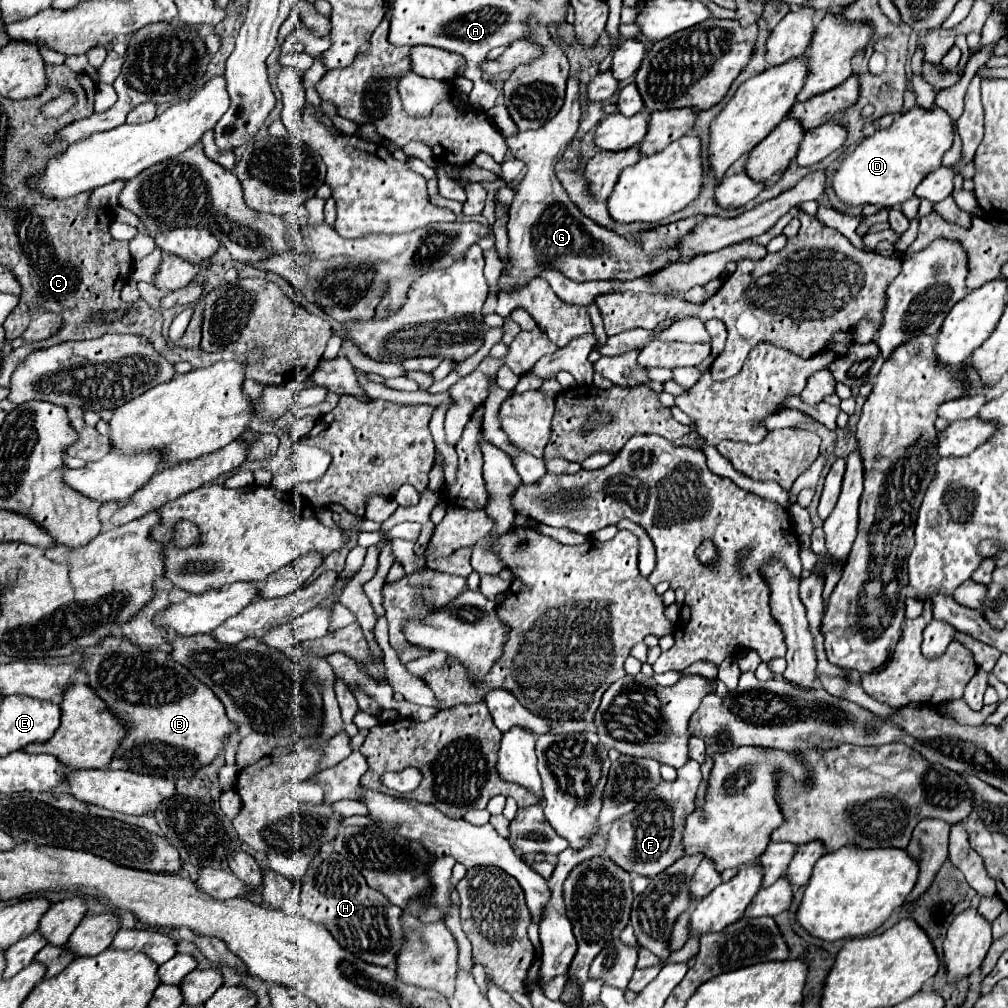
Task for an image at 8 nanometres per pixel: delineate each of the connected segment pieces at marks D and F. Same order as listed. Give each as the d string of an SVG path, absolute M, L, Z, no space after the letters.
M913 106L909 112L901 114L889 128L877 130L873 136L867 136L855 150L849 154L837 168L833 176L833 188L837 196L847 204L879 204L885 208L893 208L903 204L915 194L915 188L921 184L921 180L937 170L943 162L945 152L951 148L955 138L955 120L939 106L933 106L931 110L923 110L919 106Z
M689 760L685 766L677 770L677 780L665 782L647 800L637 806L633 812L617 820L607 836L607 850L601 856L609 856L619 864L621 868L627 868L627 872L637 872L643 876L657 876L667 866L671 866L679 856L683 856L683 828L687 816L695 810L693 800L695 792L701 780L699 764Z

